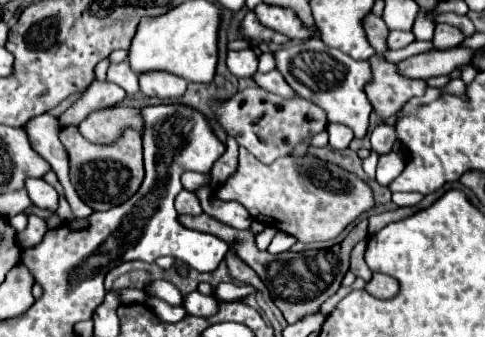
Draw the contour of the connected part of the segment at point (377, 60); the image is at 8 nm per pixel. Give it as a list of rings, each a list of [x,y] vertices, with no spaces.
[[[380,56],[370,58],[370,62],[374,80],[366,86],[366,94],[380,118],[394,116],[410,98],[424,94],[426,90],[424,80],[402,78],[396,72],[396,64],[384,62]]]

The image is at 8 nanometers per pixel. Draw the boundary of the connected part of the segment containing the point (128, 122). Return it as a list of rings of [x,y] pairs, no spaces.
[[[116,104],[112,108],[94,110],[80,122],[80,132],[86,140],[106,144],[112,140],[112,136],[122,134],[126,126],[134,126],[138,132],[142,132],[142,116],[140,110],[132,106]]]

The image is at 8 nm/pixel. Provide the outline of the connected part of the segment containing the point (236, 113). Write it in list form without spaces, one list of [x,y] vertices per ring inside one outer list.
[[[258,86],[246,88],[226,102],[212,102],[212,108],[218,114],[222,128],[264,164],[272,164],[276,158],[290,154],[300,140],[312,138],[328,124],[326,114],[322,114],[322,110],[318,110],[318,106],[314,106],[310,100],[300,96],[282,98]]]

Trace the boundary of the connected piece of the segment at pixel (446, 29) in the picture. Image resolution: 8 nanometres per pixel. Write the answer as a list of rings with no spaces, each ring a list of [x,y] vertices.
[[[436,24],[436,32],[434,32],[434,40],[432,42],[434,42],[436,48],[446,50],[446,48],[458,46],[464,38],[466,36],[458,28],[454,28],[450,24]]]

